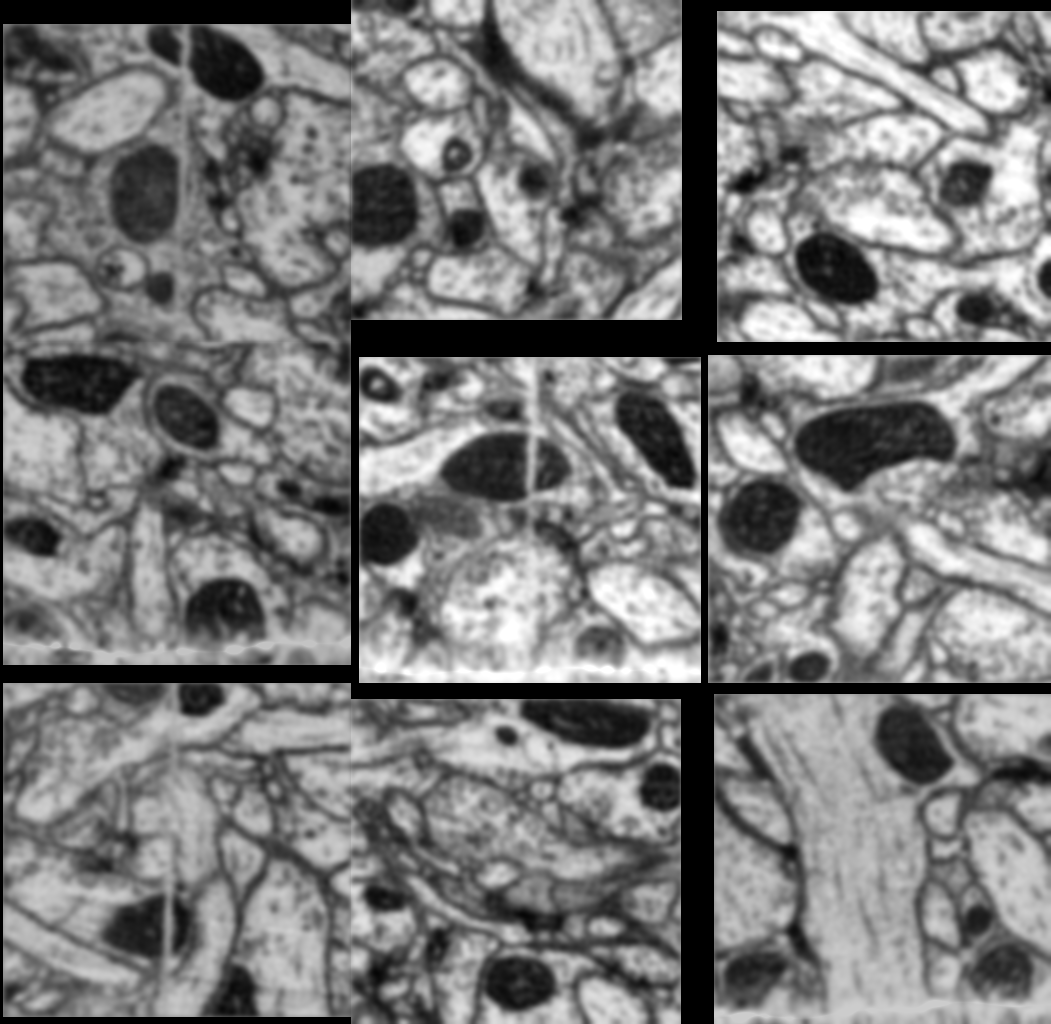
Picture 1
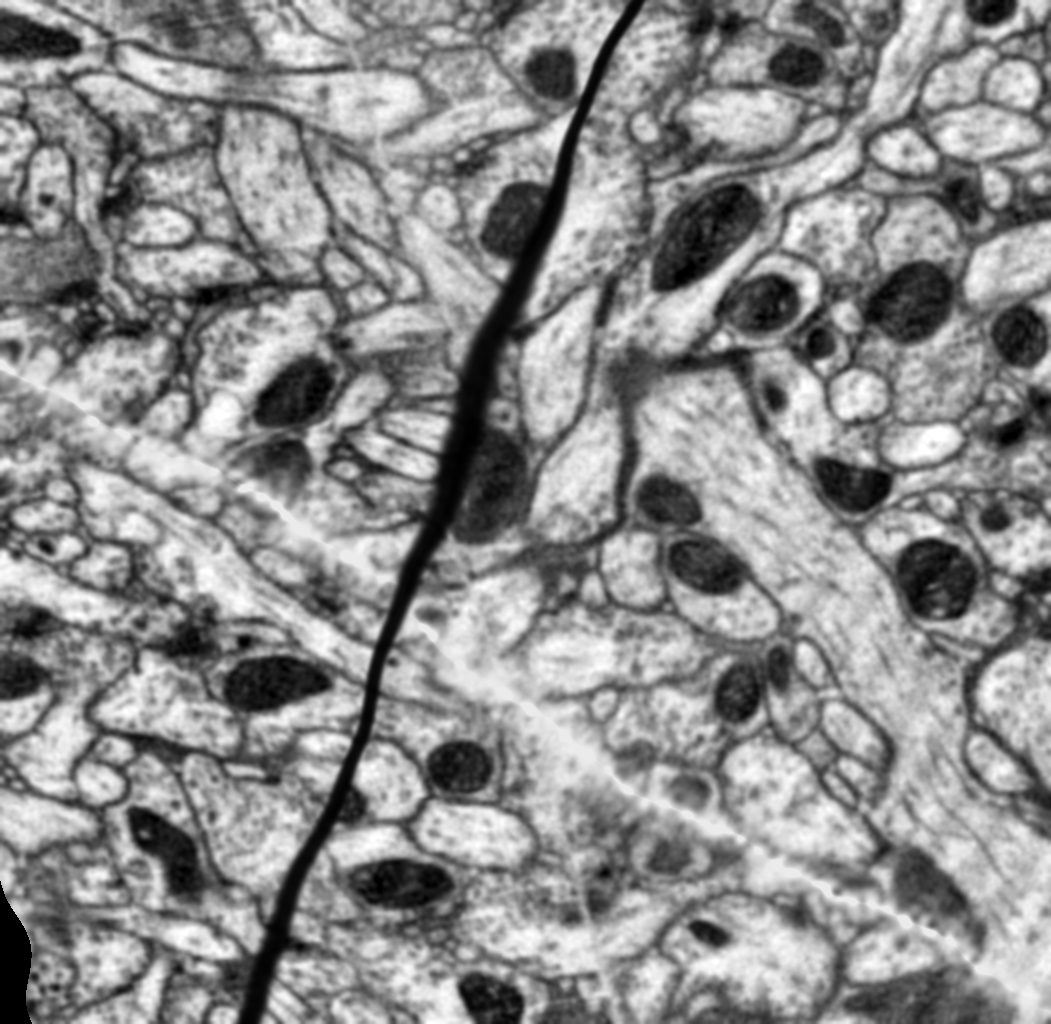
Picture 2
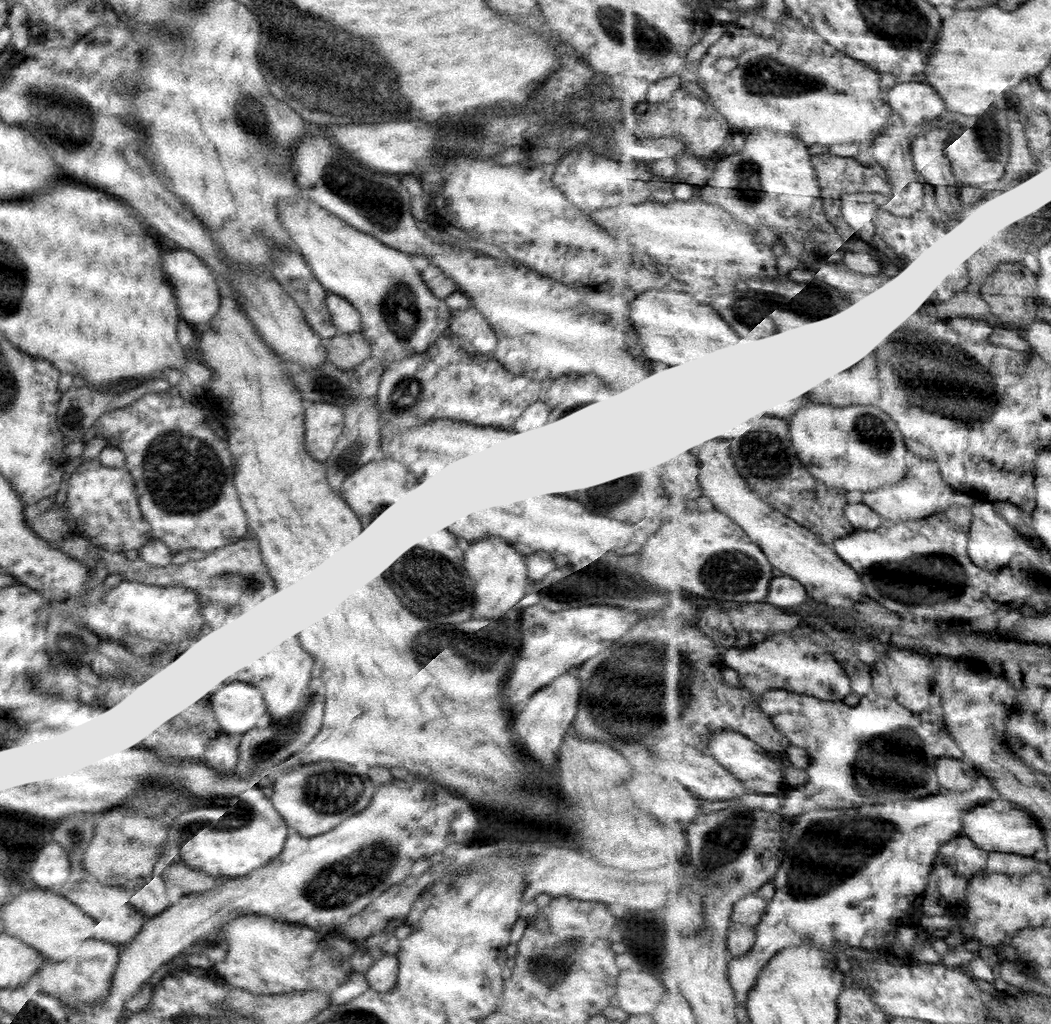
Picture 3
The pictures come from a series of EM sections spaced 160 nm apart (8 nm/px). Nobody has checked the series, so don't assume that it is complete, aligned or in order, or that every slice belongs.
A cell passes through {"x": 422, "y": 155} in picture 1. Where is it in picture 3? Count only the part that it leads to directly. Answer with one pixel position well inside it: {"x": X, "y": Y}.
{"x": 237, "y": 707}

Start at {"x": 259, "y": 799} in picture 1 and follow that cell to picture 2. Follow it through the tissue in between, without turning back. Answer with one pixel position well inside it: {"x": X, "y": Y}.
{"x": 341, "y": 272}

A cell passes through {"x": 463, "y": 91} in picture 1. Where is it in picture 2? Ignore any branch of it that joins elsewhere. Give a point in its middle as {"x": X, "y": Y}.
{"x": 910, "y": 445}

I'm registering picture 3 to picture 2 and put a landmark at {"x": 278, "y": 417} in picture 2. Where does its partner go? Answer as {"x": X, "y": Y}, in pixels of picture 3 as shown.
{"x": 848, "y": 827}

